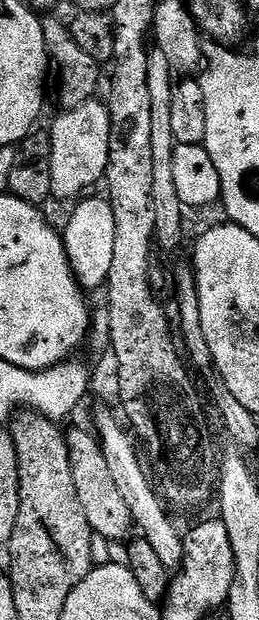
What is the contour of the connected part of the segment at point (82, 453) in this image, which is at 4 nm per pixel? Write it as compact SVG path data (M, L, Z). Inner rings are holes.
M75 428L65 436L69 466L73 472L73 486L77 488L77 502L81 502L81 510L85 510L85 518L89 518L89 526L94 535L104 536L108 542L123 542L132 535L130 532L133 532L129 506L125 506L117 485L109 475L109 466L105 463L98 439L88 432Z

